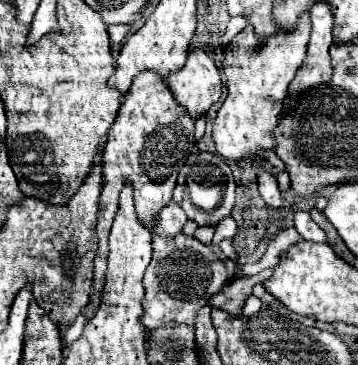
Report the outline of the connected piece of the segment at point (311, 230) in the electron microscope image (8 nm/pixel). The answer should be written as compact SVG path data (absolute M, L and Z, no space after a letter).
M296 212L294 226L296 226L298 234L300 234L304 240L310 240L310 242L326 242L324 230L310 218L308 212Z

